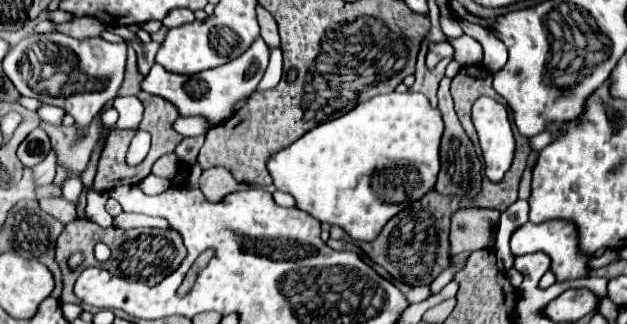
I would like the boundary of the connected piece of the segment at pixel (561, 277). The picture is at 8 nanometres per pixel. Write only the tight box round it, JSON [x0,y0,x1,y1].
[510,219,594,283]

